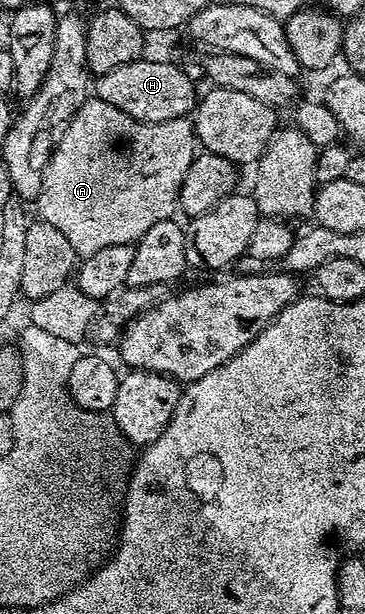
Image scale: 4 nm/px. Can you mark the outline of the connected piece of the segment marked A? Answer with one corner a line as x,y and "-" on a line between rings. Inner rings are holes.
87,98
80,106
80,110
70,120
68,130
64,130
64,138
54,148
50,164
46,167
42,189
36,201
37,207
42,207
41,219
52,222
61,233
64,233
79,257
91,256
96,250
113,244
129,244
136,242
146,233
148,226
161,220
171,219
175,215
180,182
184,182
184,174
188,174
188,166
192,166
196,155
196,137
193,123
186,116
173,116
170,120
140,120
130,115
125,108
117,108
106,100

